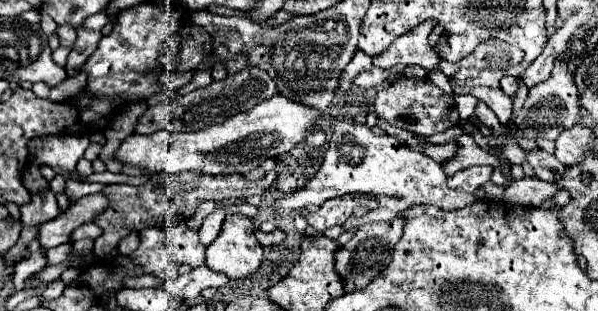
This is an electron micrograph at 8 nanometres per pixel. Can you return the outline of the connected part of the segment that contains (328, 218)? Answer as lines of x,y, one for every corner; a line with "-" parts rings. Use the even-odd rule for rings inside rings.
337,197
333,201
325,201
317,213
309,213
307,223
309,223
309,227
313,227
315,231
321,233
327,227
343,225
355,207
359,207
359,205
367,207
367,203
377,205
377,201
373,197

